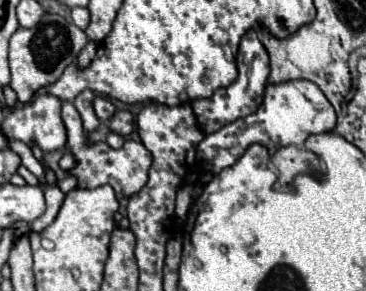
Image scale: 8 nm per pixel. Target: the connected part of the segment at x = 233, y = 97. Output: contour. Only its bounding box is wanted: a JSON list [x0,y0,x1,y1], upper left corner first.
[192,29,270,135]

